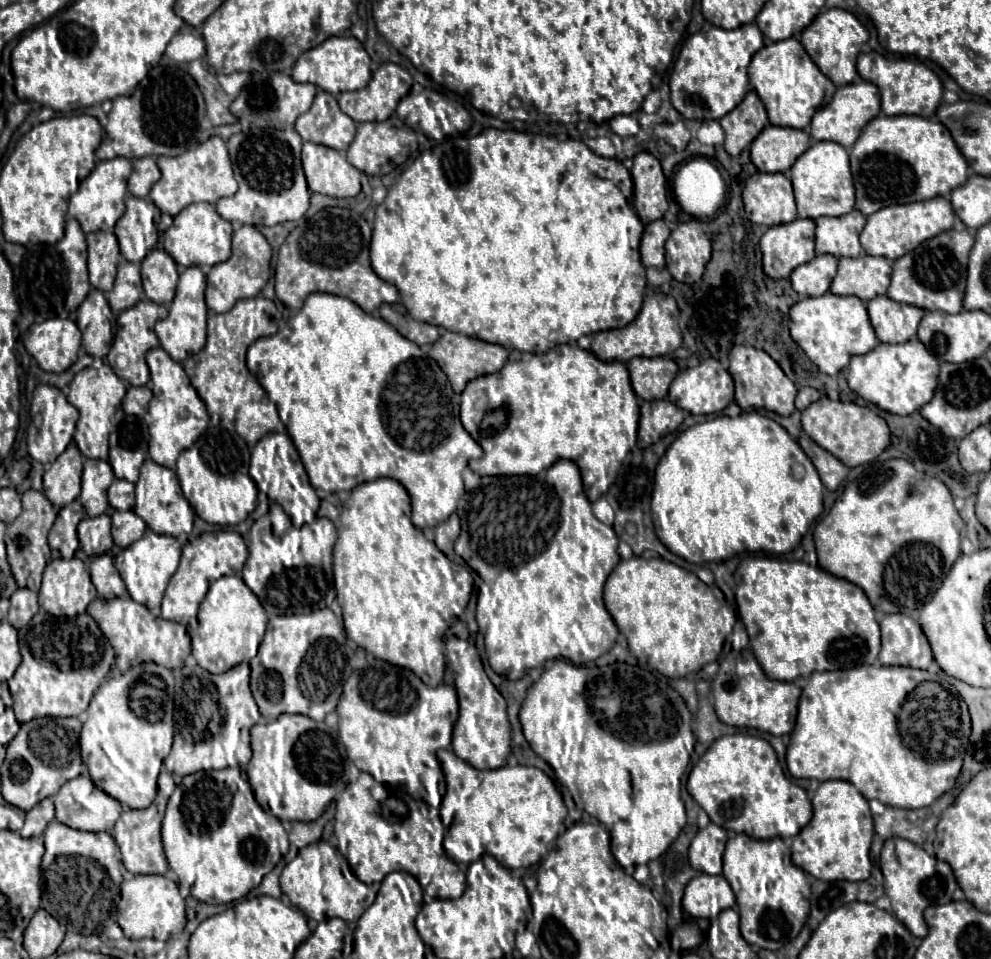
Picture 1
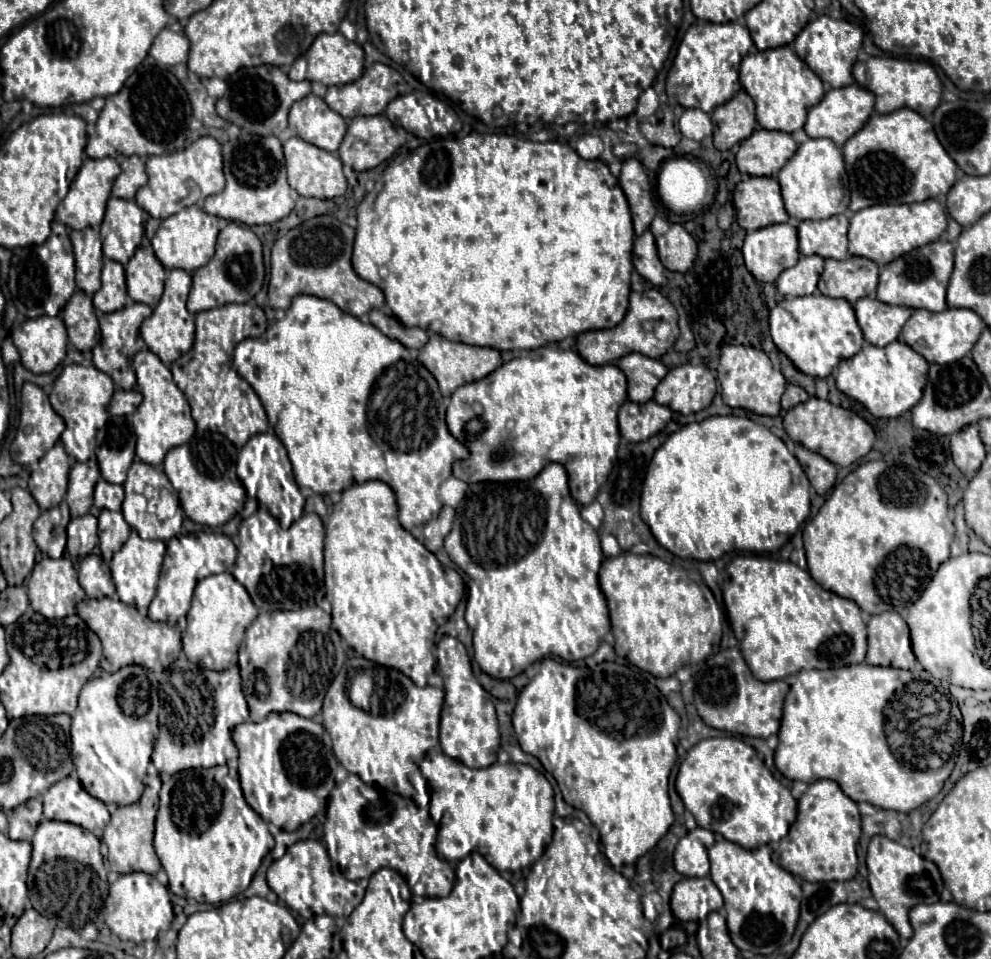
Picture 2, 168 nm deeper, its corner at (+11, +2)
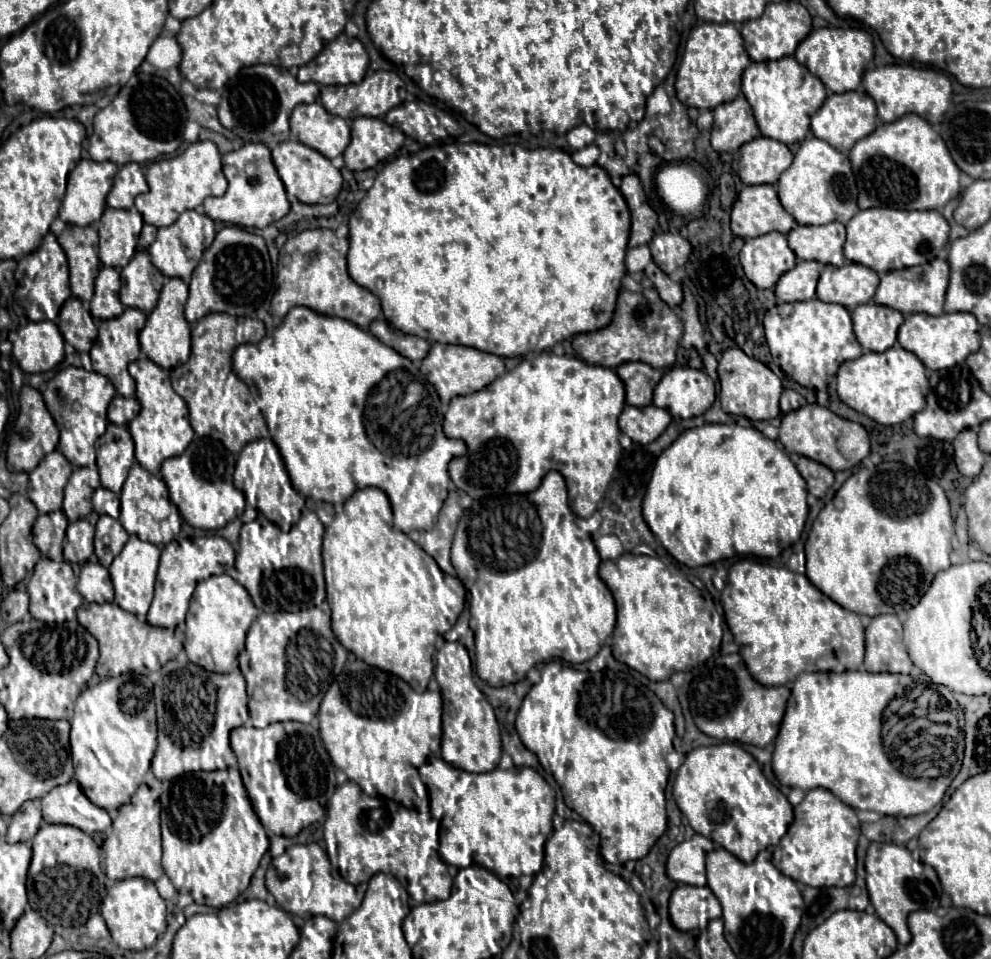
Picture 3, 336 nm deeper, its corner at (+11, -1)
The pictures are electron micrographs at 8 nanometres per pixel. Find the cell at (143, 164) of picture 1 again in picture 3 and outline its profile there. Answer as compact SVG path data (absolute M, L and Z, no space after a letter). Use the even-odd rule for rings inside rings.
M131 162L119 168L117 178L113 182L113 190L109 192L107 198L107 206L109 208L133 208L133 200L135 196L147 192L147 182L145 182L145 174L141 170L139 164Z

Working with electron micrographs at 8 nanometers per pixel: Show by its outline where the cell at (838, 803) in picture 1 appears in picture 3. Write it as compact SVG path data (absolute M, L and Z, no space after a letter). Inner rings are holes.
M815 788L809 790L799 806L795 806L795 820L789 826L785 838L781 838L779 845L772 855L772 862L781 874L791 876L795 882L823 888L823 886L851 886L855 882L856 848L859 840L859 820L856 811L835 798L829 790Z

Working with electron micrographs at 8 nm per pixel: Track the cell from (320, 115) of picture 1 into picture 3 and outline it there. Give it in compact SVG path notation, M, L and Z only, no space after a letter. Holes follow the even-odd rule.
M319 102L313 104L299 104L291 114L291 138L299 140L301 144L325 154L325 158L333 160L345 152L349 146L349 126L343 118L329 114Z

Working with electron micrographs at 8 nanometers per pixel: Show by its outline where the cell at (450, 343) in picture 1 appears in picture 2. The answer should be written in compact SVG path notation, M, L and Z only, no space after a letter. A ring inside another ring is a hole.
M433 333L429 337L429 341L425 343L425 347L419 349L419 361L437 379L441 393L445 397L449 397L457 387L479 381L479 379L487 377L491 371L495 371L501 365L501 355L497 349L491 349L491 347L473 347L473 345L465 345L465 343L453 343L445 337Z

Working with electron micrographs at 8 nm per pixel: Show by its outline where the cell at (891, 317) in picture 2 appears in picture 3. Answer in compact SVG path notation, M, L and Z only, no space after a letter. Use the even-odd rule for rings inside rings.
M861 304L855 308L853 316L853 332L869 352L885 352L897 340L897 330L903 322L903 314L879 304Z

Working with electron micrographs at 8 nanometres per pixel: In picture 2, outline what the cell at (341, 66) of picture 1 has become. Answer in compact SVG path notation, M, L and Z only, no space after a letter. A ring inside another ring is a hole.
M321 33L305 51L301 57L295 59L295 63L289 69L289 79L293 81L319 81L327 87L331 85L345 85L353 83L363 75L363 49L355 41L347 41L341 33Z

